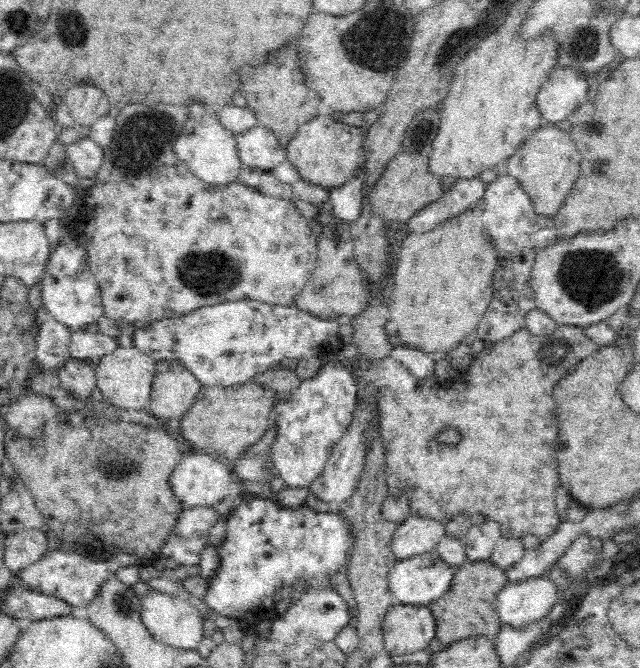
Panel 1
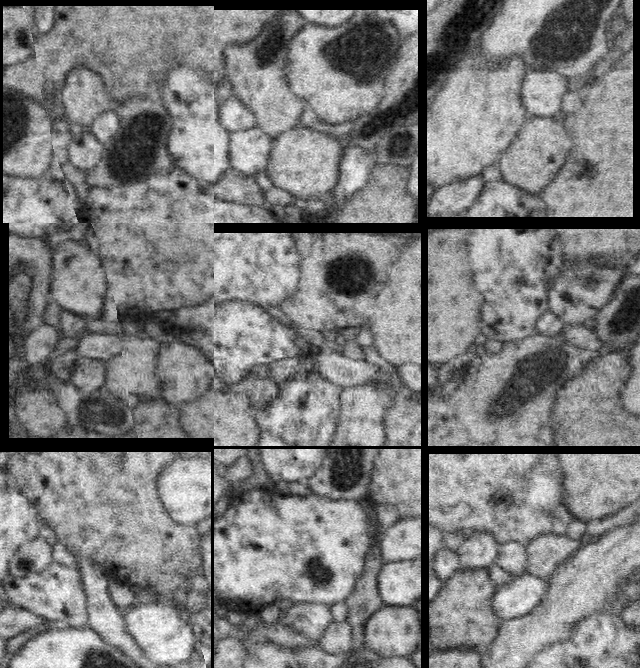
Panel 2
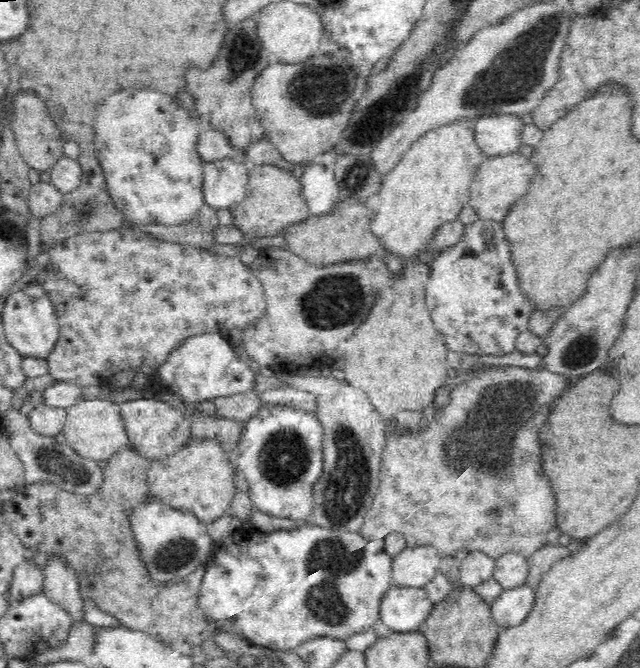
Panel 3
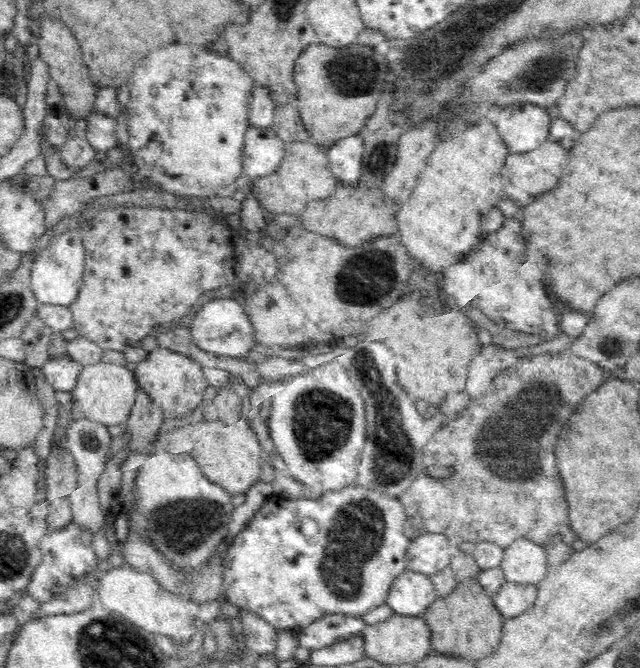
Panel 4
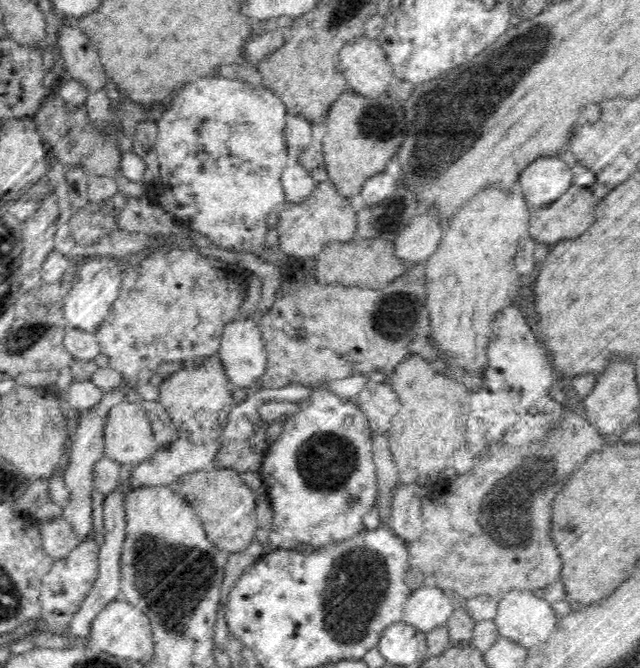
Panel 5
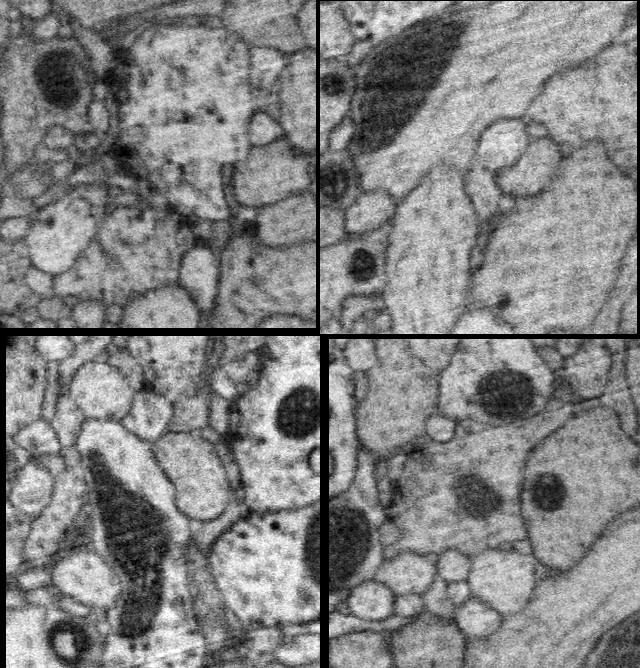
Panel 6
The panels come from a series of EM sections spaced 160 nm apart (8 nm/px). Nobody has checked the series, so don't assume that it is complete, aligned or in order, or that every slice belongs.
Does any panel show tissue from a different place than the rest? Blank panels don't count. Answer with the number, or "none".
none

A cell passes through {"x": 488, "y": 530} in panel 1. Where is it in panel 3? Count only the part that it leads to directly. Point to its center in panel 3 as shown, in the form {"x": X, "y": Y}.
{"x": 477, "y": 568}

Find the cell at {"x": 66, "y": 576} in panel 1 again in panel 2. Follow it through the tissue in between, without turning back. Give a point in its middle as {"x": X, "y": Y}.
{"x": 57, "y": 593}

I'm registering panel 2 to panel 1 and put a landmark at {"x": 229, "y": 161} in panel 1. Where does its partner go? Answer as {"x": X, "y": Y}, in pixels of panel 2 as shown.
{"x": 217, "y": 163}

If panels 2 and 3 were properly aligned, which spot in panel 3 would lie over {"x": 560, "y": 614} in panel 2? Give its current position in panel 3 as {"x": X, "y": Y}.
{"x": 562, "y": 619}

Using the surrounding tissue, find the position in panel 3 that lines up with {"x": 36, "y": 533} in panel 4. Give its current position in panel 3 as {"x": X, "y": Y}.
{"x": 9, "y": 588}

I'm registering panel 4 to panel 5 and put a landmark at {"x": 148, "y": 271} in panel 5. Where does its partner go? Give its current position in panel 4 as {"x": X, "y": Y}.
{"x": 122, "y": 238}

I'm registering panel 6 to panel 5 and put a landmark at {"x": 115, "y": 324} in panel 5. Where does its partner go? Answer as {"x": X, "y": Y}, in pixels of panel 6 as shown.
{"x": 77, "y": 270}

